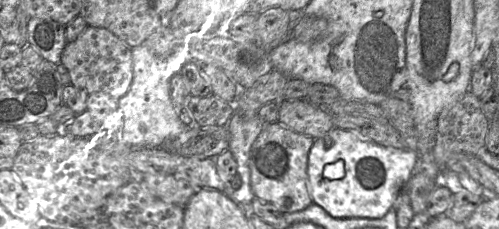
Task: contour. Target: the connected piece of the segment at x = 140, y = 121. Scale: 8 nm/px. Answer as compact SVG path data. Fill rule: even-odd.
M146 46L133 49L134 55L134 80L129 91L129 97L125 101L119 101L123 105L124 123L122 137L125 141L138 145L160 145L165 140L176 138L187 127L177 116L173 101L169 94L170 77L180 71L185 60L190 57L185 51L175 51L167 59L161 59L153 50Z

